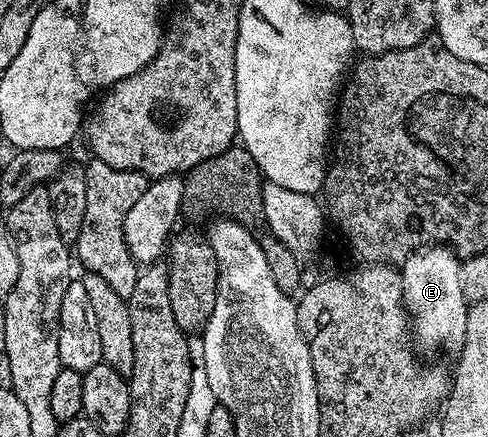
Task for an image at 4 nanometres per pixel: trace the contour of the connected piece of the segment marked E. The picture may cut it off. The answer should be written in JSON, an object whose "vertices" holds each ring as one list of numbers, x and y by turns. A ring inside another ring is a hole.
{"vertices":[[431,245,416,251,402,262,402,303,410,317,412,338,419,348,439,347,444,354,457,357,464,345,464,328,468,325,468,300,460,289,461,262,445,245]]}

